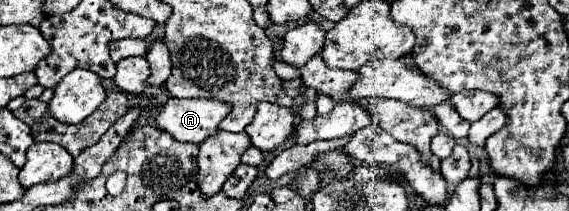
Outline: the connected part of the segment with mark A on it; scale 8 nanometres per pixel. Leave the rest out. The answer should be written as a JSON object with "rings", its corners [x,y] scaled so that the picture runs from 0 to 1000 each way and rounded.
{"rings":[[[301,464],[279,502],[276,597],[297,626],[315,673],[353,682],[360,654],[385,616],[392,559],[406,531],[406,493],[381,483],[378,464],[315,474]]]}

